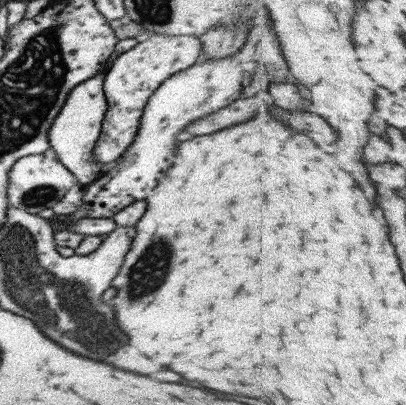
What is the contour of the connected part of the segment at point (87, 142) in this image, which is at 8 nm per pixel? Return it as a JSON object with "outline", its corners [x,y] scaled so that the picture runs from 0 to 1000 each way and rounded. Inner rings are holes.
{"outline":[[[251,175],[177,220],[118,333],[123,363],[143,378],[155,410],[187,435],[192,452],[204,462],[254,435],[266,415],[266,407],[236,398],[229,378],[249,331],[251,296],[266,269],[254,222],[256,190],[259,175]]]}

